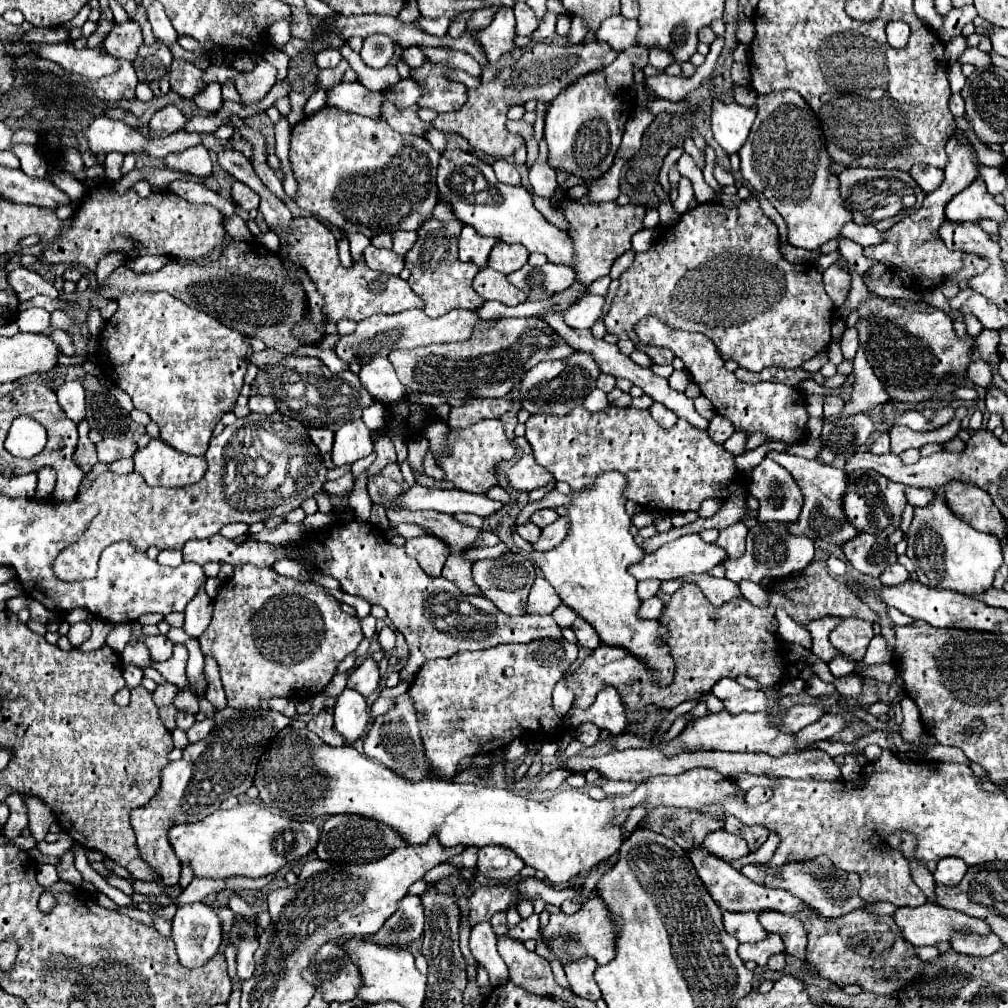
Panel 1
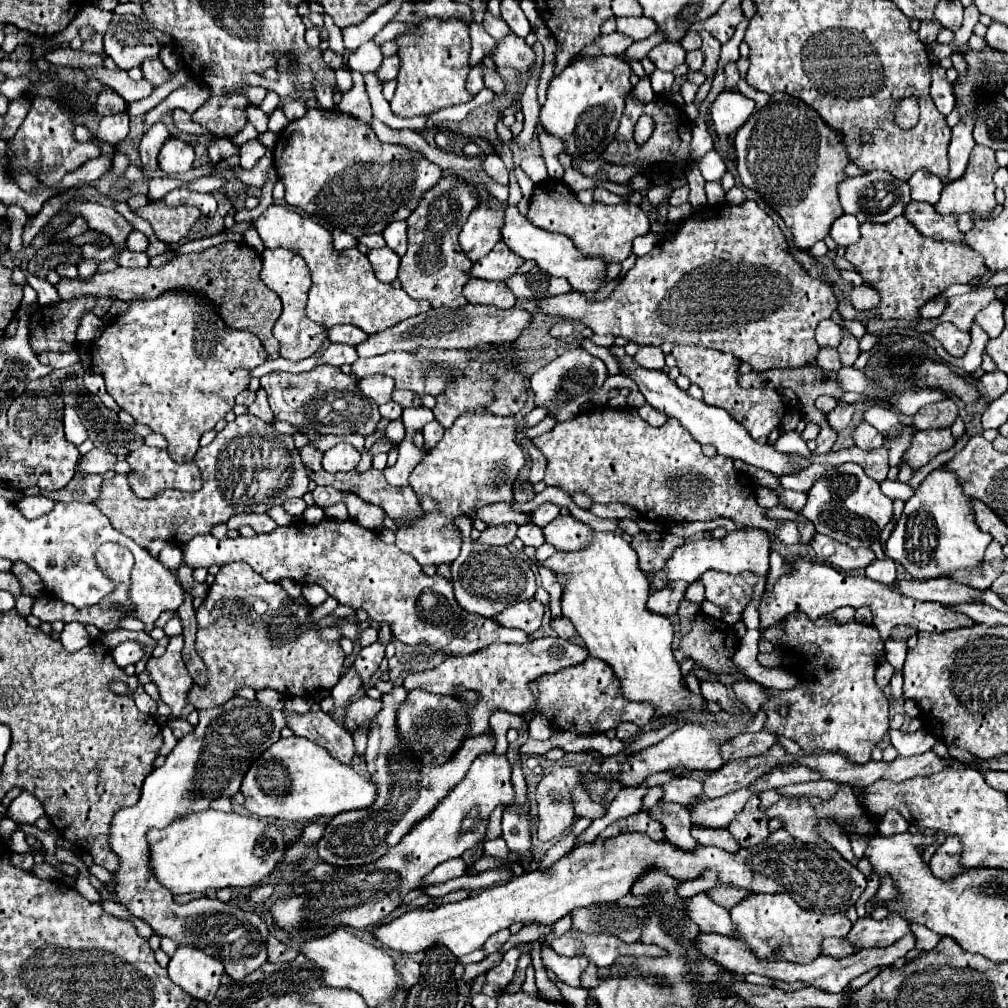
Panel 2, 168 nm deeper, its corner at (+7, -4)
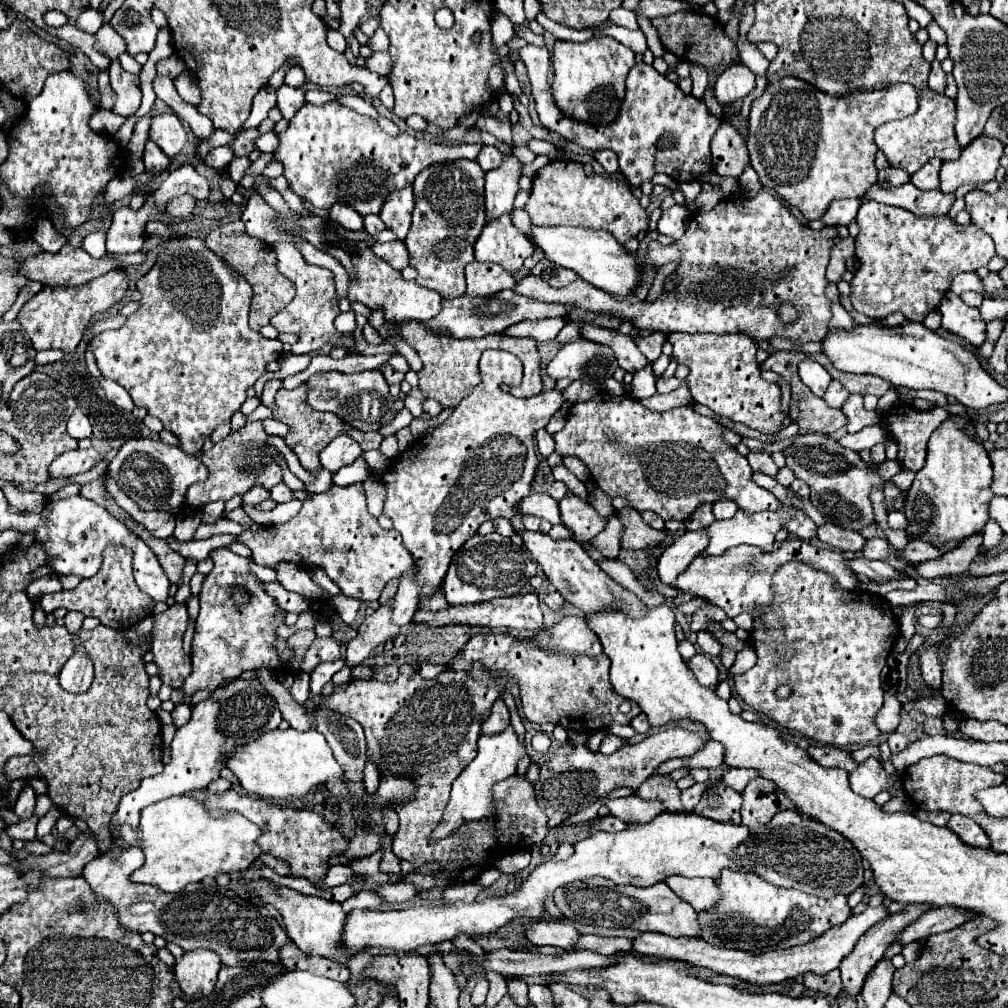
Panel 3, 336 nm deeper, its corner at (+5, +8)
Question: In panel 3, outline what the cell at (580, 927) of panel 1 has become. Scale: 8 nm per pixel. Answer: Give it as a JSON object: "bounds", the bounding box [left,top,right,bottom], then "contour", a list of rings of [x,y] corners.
{"bounds":[633,905,891,985],"contour":[[[865,905],[863,913],[851,915],[843,925],[827,931],[823,935],[823,939],[815,939],[811,943],[805,945],[797,945],[797,947],[789,947],[789,949],[775,949],[775,951],[765,951],[761,955],[755,953],[743,953],[739,949],[723,949],[723,947],[715,947],[709,945],[703,939],[695,939],[695,937],[671,937],[671,935],[659,935],[659,933],[639,933],[639,937],[633,939],[633,951],[643,953],[643,955],[659,955],[661,959],[679,959],[679,961],[687,961],[691,965],[699,965],[699,967],[707,967],[711,971],[723,973],[723,975],[731,975],[731,977],[739,977],[739,979],[747,979],[751,983],[759,983],[759,985],[769,985],[769,983],[781,983],[785,979],[803,975],[807,971],[813,971],[817,975],[825,975],[833,969],[839,967],[841,959],[855,947],[855,943],[859,941],[861,935],[867,933],[869,927],[873,927],[875,923],[887,919],[891,913],[887,911],[887,907],[871,907]]]}

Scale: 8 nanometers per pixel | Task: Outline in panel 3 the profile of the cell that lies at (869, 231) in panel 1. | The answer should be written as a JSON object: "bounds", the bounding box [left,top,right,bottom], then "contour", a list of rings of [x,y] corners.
{"bounds":[823,199,861,227],"contour":[[[839,199],[829,205],[827,213],[823,215],[823,223],[831,227],[849,225],[857,217],[857,209],[861,205],[861,199]]]}

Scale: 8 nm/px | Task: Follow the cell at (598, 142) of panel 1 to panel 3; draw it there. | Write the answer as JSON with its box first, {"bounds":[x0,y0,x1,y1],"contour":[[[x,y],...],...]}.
{"bounds":[551,37,635,127],"contour":[[[613,37],[589,39],[585,43],[557,41],[551,61],[555,69],[551,83],[553,99],[565,117],[593,127],[611,125],[617,119],[625,97],[625,77],[635,65],[635,53],[631,49]]]}

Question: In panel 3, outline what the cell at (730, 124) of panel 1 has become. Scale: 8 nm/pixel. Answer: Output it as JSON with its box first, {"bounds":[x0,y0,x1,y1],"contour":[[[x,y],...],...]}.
{"bounds":[715,63,755,105],"contour":[[[733,63],[717,77],[715,97],[719,103],[731,105],[735,101],[745,99],[753,89],[755,89],[755,75],[743,63]]]}

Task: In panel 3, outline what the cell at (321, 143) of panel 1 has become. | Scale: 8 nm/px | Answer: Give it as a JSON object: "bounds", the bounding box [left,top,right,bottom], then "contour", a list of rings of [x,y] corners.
{"bounds":[275,101,481,217],"contour":[[[337,101],[325,105],[305,103],[289,127],[279,135],[275,157],[283,163],[285,179],[295,195],[313,207],[331,209],[335,203],[353,207],[361,217],[379,213],[391,191],[403,189],[433,163],[477,159],[481,145],[437,145],[423,137],[387,135],[375,119],[359,115]]]}

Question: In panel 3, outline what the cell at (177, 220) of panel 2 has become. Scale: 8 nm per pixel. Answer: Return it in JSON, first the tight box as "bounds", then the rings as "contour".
{"bounds":[167,195,195,219],"contour":[[[181,195],[167,203],[167,215],[175,217],[175,219],[191,217],[193,209],[195,209],[195,197],[191,197],[191,195]]]}

